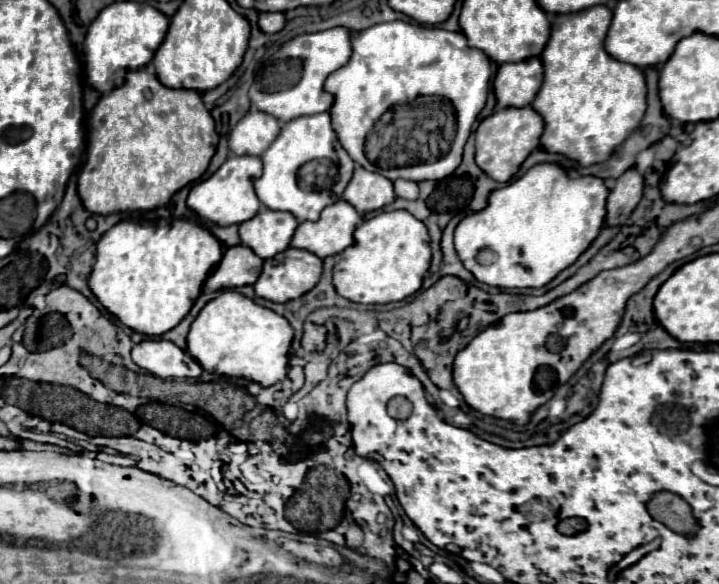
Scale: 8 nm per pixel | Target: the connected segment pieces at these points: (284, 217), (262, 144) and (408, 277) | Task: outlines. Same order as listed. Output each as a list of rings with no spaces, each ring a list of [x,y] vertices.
[[[261,208],[251,220],[239,224],[239,236],[245,246],[265,260],[289,246],[295,228],[297,220],[293,214]]]
[[[249,110],[231,130],[229,148],[233,154],[261,156],[265,148],[269,148],[269,144],[277,138],[279,130],[281,124],[277,118],[259,110]]]
[[[405,210],[381,212],[355,230],[353,244],[341,252],[333,268],[333,286],[343,298],[361,304],[399,302],[421,288],[429,262],[431,248],[425,224]]]

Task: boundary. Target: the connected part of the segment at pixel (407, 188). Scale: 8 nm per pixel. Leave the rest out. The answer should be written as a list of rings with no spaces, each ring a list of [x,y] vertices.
[[[395,180],[395,194],[399,198],[407,198],[407,200],[417,200],[419,198],[419,188],[415,182],[409,180]]]

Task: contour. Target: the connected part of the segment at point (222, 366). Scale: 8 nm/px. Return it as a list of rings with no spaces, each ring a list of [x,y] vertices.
[[[225,290],[207,302],[193,320],[187,334],[187,350],[209,372],[239,376],[263,386],[273,386],[287,372],[291,338],[293,328],[283,316],[255,304],[237,290]]]

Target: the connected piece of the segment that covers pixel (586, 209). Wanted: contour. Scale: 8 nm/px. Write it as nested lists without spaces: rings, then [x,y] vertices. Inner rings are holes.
[[[535,164],[509,186],[493,190],[489,194],[489,204],[481,212],[473,212],[457,224],[457,256],[461,256],[465,268],[483,284],[497,288],[541,288],[549,284],[559,272],[569,268],[599,236],[605,222],[607,196],[609,188],[597,176],[571,178],[559,164]]]

